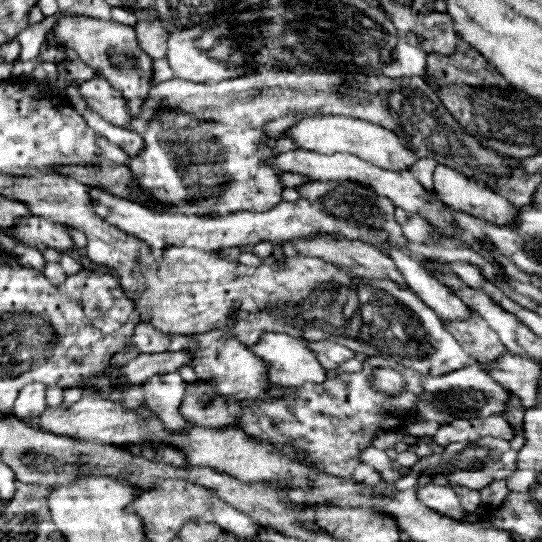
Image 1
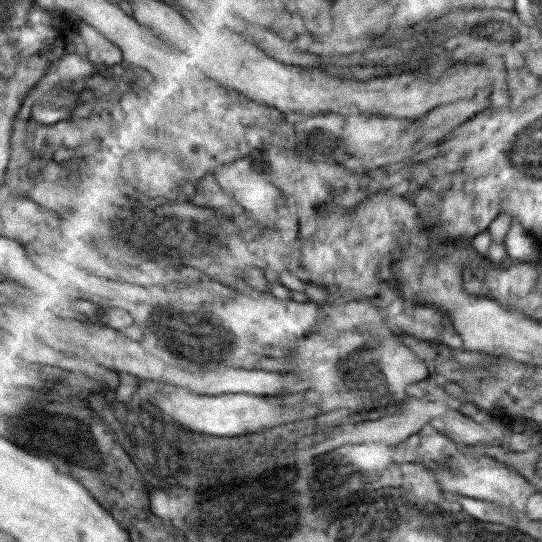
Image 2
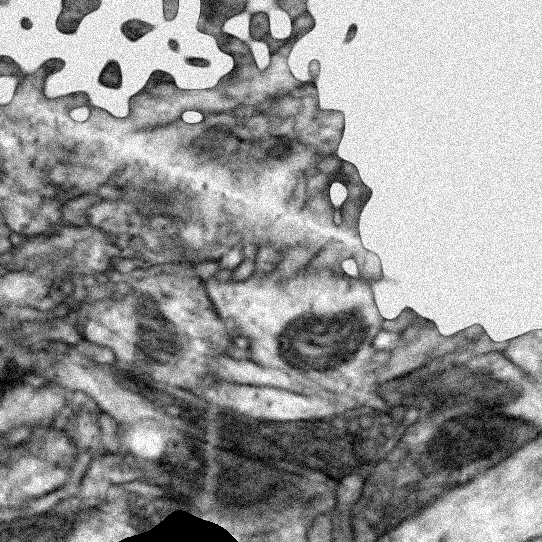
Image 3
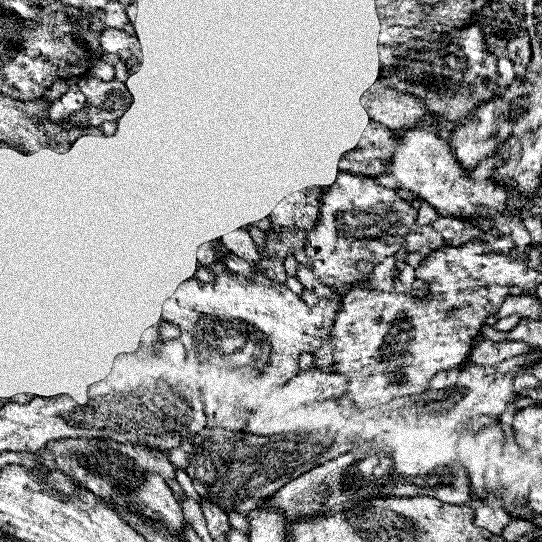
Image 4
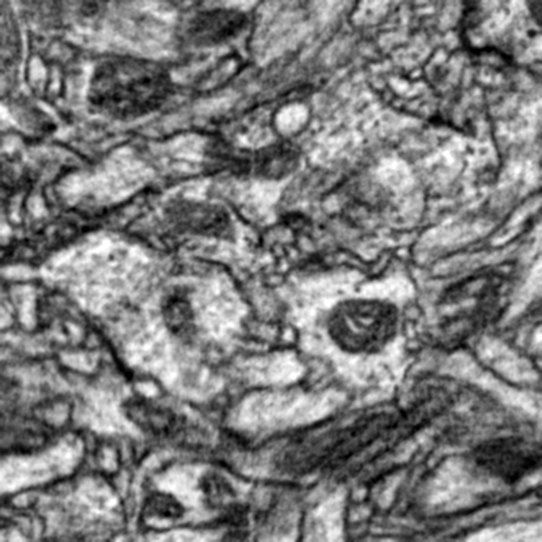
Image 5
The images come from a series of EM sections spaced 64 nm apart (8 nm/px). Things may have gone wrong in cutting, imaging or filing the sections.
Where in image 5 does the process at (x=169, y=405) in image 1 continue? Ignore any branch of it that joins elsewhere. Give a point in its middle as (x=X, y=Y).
(x=122, y=173)

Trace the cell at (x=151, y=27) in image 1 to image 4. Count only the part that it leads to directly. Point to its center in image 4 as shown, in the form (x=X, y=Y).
(x=490, y=513)

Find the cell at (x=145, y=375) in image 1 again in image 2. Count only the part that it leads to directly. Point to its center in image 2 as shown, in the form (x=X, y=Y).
(x=431, y=128)

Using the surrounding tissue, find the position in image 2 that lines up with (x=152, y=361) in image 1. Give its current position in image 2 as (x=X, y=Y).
(x=381, y=158)

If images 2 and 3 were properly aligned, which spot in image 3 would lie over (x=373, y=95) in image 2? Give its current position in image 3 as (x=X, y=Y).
(x=167, y=100)

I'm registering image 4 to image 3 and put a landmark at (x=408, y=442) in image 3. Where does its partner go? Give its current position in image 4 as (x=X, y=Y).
(x=165, y=472)

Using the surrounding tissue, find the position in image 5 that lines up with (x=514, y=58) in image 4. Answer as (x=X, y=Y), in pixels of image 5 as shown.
(x=44, y=82)

